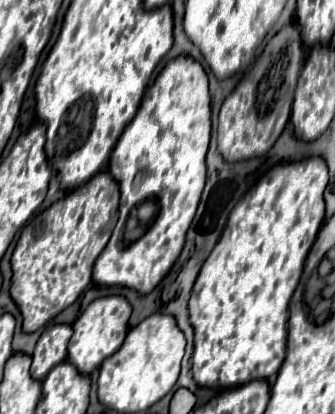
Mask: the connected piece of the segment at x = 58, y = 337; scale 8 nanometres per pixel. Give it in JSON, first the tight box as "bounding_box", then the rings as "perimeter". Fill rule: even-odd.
{"bounding_box":[30,323,72,381],"perimeter":[[[52,323],[44,329],[32,355],[30,373],[34,379],[42,381],[56,363],[62,363],[66,359],[66,345],[70,337],[72,337],[72,327],[66,323]]]}

